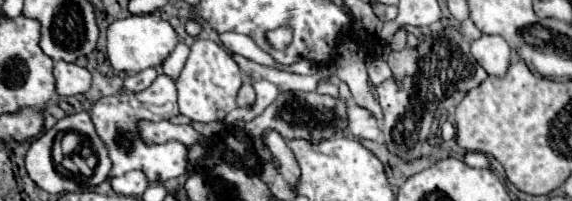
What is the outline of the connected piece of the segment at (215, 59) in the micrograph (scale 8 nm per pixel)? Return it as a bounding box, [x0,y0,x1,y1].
[176,39,242,121]

